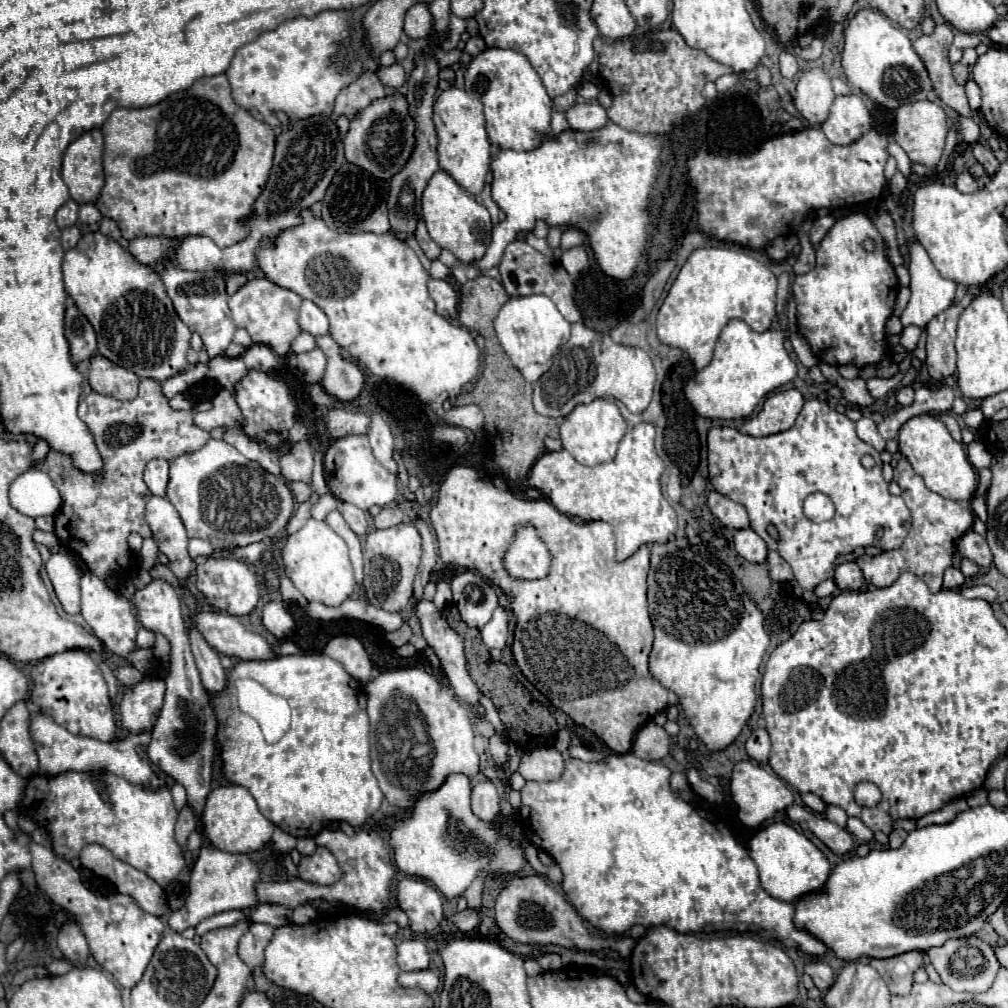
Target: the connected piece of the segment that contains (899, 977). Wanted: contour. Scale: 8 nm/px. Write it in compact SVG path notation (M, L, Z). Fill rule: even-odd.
M906 952L894 958L886 960L870 960L870 966L878 970L878 974L886 980L890 992L894 996L906 996L910 994L912 982L914 982L914 972L924 964L924 954L922 952Z

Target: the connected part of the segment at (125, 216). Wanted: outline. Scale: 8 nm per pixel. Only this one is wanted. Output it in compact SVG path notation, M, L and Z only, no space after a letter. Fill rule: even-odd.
M218 74L218 76L210 76L210 78L202 78L198 82L194 82L188 90L170 94L166 100L148 106L148 108L118 108L114 110L114 114L104 122L102 126L102 134L104 134L104 156L102 156L102 168L104 168L104 176L106 182L100 190L98 200L94 202L98 206L98 210L102 212L102 216L112 218L114 222L118 222L122 236L126 240L138 238L138 236L164 236L164 238L180 238L180 236L190 236L190 234L198 234L198 236L208 236L212 238L220 248L230 246L238 240L242 240L248 234L248 228L242 224L244 218L248 218L252 214L252 204L254 200L260 196L270 168L272 168L272 160L274 160L274 130L272 126L268 126L262 120L256 120L252 114L248 114L242 106L238 106L230 94L230 84L226 80L226 74Z

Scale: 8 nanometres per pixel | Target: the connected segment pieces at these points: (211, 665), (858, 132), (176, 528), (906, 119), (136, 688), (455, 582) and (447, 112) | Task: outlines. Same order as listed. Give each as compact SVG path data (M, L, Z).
M190 626L188 636L190 636L192 654L194 654L196 666L200 670L200 678L202 678L204 688L210 694L220 692L226 686L226 670L220 664L220 654L204 640L204 636L194 626Z
M854 94L836 96L836 100L830 106L830 116L822 124L826 138L838 146L848 146L850 142L856 142L870 128L870 112L864 100Z
M152 496L146 504L146 524L152 530L160 552L168 556L168 568L186 588L186 578L192 570L192 558L188 556L188 536L186 528L176 512L176 508L160 496Z
M920 100L912 104L904 104L896 110L896 132L894 140L902 146L902 150L908 154L912 162L918 162L922 166L934 168L940 162L940 156L946 146L946 134L948 134L948 120L944 110L934 100Z
M144 678L142 682L126 688L120 702L122 728L136 734L150 730L156 722L156 712L162 708L164 680Z
M462 572L452 578L452 596L464 622L472 628L482 628L498 606L498 596L482 574Z
M456 86L440 92L434 102L434 124L438 132L438 160L440 168L450 172L454 180L470 194L480 194L490 170L490 142L484 128L482 104Z

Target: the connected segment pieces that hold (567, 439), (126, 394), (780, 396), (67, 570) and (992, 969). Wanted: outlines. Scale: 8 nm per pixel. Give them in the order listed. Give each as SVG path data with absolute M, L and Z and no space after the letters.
M596 398L590 404L578 404L562 422L560 426L560 440L562 446L580 462L586 466L596 466L610 462L616 456L618 442L628 432L628 424L622 418L618 406L610 402L608 398Z
M96 354L90 360L88 382L98 394L106 394L118 400L134 400L138 394L140 378L134 372L128 372L112 364L108 358Z
M796 388L780 390L766 398L762 410L740 424L740 432L750 436L770 436L794 426L804 406L804 398Z
M52 552L50 560L46 562L48 576L52 580L54 592L62 604L66 614L80 612L80 572L72 564L70 556L64 552Z
M976 936L950 938L942 946L930 948L928 956L930 956L932 966L940 974L942 982L956 992L972 992L972 994L986 992L992 986L992 982L996 978L996 972L1000 970L1000 962L994 954L994 948L988 942L984 942Z

